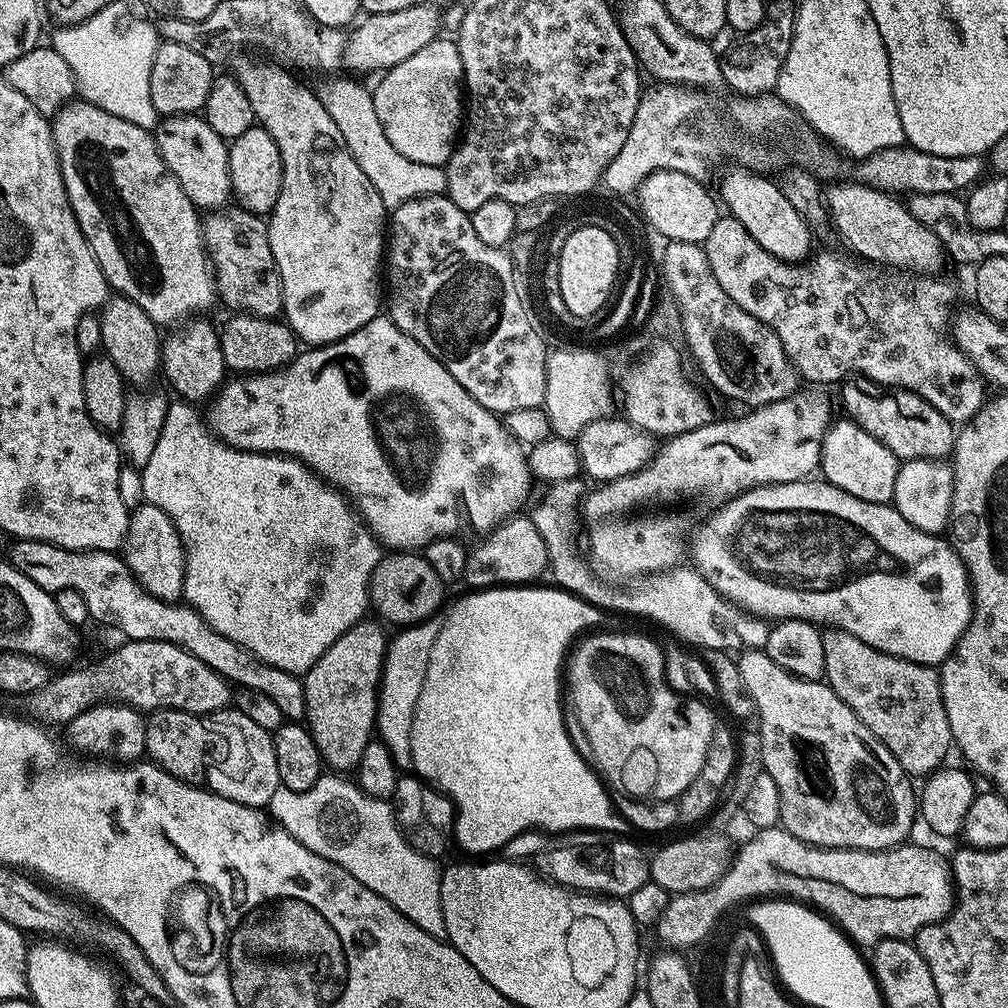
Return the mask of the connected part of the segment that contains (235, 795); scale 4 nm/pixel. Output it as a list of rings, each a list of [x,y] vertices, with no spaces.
[[[232,706],[209,713],[205,725],[211,737],[217,741],[211,747],[211,759],[220,764],[219,768],[207,769],[207,777],[213,782],[211,789],[232,802],[251,808],[267,807],[276,789],[282,786],[278,778],[273,735],[258,726],[245,712]]]

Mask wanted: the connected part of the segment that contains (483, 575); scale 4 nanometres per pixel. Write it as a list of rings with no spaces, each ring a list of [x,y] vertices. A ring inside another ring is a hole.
[[[513,514],[503,522],[497,524],[494,528],[491,529],[483,538],[477,539],[480,540],[476,545],[471,545],[468,548],[468,557],[466,558],[466,570],[464,571],[464,575],[462,577],[463,583],[468,583],[467,586],[472,590],[483,590],[485,588],[490,588],[493,586],[528,586],[533,582],[539,581],[536,580],[540,575],[545,575],[546,569],[548,567],[548,551],[546,550],[546,542],[542,542],[542,534],[538,534],[538,530],[534,526],[534,522],[524,514]]]

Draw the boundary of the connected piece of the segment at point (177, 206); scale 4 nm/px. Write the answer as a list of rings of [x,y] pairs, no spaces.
[[[70,102],[66,104],[56,113],[54,119],[51,121],[51,126],[52,137],[56,143],[56,153],[60,159],[62,178],[66,186],[68,201],[74,210],[74,218],[78,218],[78,226],[82,230],[82,234],[86,238],[86,242],[90,246],[94,258],[98,258],[98,266],[102,270],[104,277],[108,279],[109,289],[113,293],[125,296],[132,303],[142,306],[144,313],[157,326],[176,324],[179,320],[184,319],[184,321],[187,321],[189,318],[192,318],[187,318],[187,316],[192,316],[195,312],[204,312],[212,303],[217,303],[216,278],[214,269],[210,263],[209,253],[206,251],[204,243],[201,213],[192,205],[190,198],[186,198],[186,194],[179,182],[174,178],[174,174],[170,174],[170,170],[166,166],[166,162],[156,145],[155,135],[149,129],[142,126],[134,126],[134,122],[126,122],[126,118],[114,118],[114,114],[106,114],[106,110],[83,102]]]

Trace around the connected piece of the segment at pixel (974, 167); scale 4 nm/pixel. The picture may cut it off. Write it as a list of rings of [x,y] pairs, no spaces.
[[[901,146],[899,148],[887,148],[886,150],[882,150],[881,152],[876,152],[874,155],[867,157],[863,161],[864,164],[860,168],[860,176],[859,179],[863,181],[863,183],[869,184],[870,187],[872,188],[877,188],[879,192],[886,192],[889,194],[904,194],[900,192],[908,192],[907,194],[952,194],[952,193],[957,193],[957,194],[964,194],[969,191],[985,175],[984,172],[984,164],[986,168],[986,160],[983,155],[979,156],[939,156],[938,154],[934,154],[933,152],[923,152],[922,150],[918,150],[917,148],[911,147],[911,146]]]

